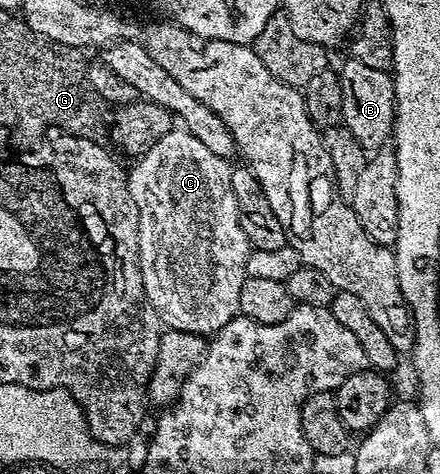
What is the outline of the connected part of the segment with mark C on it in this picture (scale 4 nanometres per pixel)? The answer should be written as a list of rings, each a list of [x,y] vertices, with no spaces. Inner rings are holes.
[[[177,127],[172,133],[163,135],[163,139],[134,164],[137,166],[128,170],[131,199],[135,199],[139,211],[143,285],[151,307],[155,307],[161,317],[162,326],[216,335],[241,312],[239,291],[243,291],[251,246],[241,226],[235,191],[231,187],[233,169],[229,164],[226,158],[215,155],[215,151],[207,151],[195,135]]]

